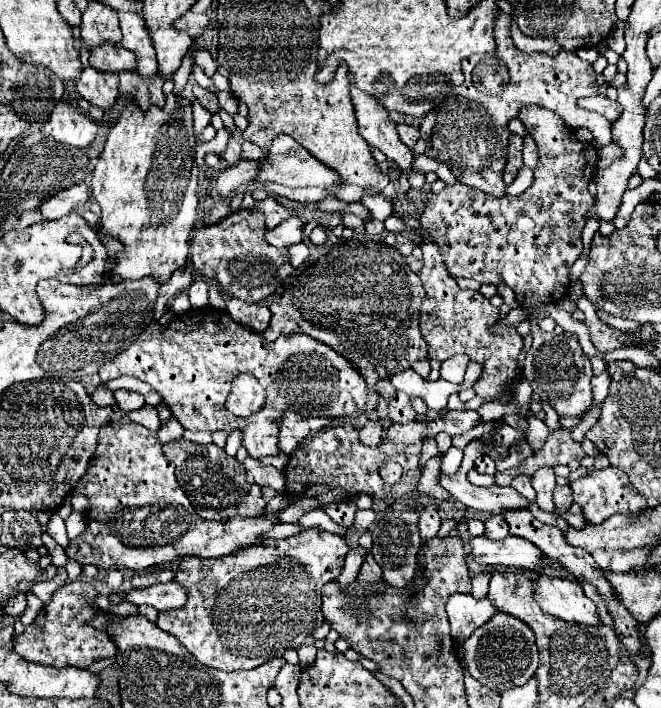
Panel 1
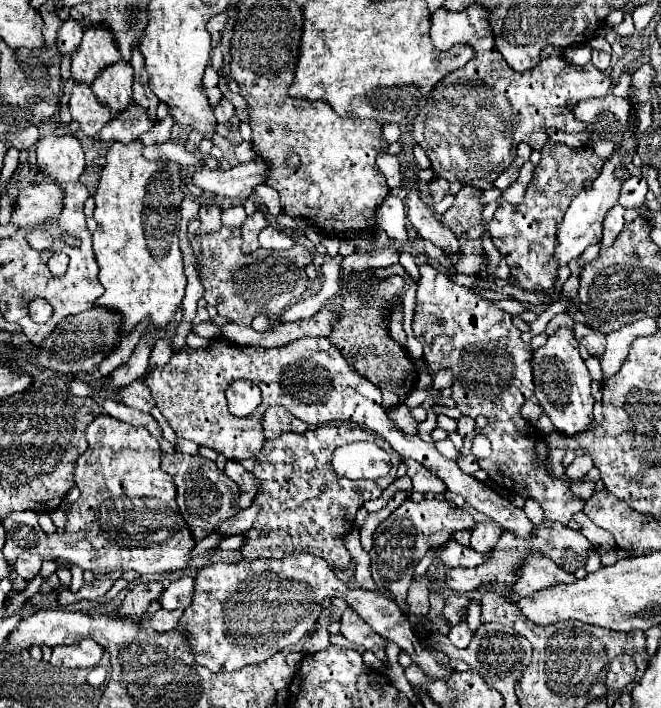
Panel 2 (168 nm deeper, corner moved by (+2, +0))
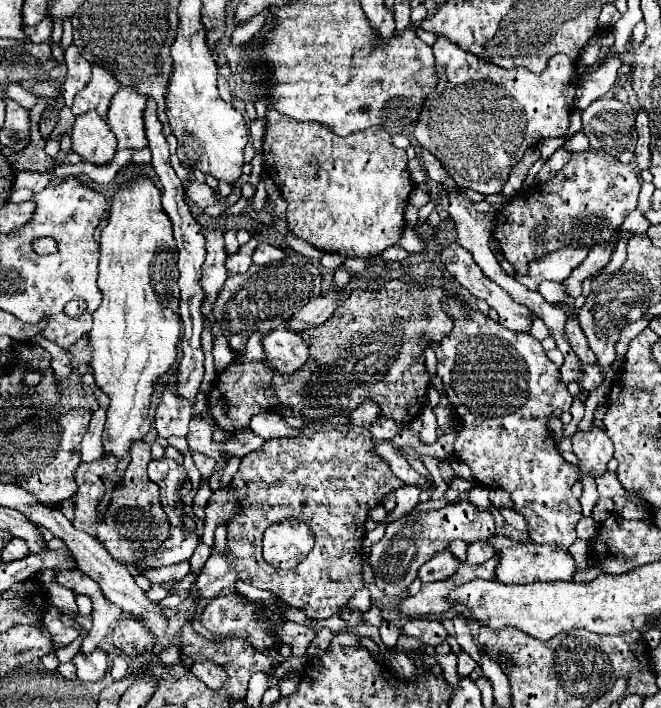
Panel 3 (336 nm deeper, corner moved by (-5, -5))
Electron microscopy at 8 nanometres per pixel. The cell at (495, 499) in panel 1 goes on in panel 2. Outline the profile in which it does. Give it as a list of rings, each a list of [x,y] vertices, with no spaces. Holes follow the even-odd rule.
[[[403,459],[407,465],[407,475],[413,481],[413,491],[419,493],[445,493],[445,487],[441,485],[441,481],[437,481],[437,477],[433,477],[433,473],[429,473],[427,469],[421,469],[413,459]]]

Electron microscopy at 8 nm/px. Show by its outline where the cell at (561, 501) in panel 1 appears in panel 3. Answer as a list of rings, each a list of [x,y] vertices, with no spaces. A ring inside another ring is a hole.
[[[446,298],[446,300],[444,300],[444,310],[454,318],[454,330],[452,330],[452,334],[448,334],[446,338],[442,338],[442,340],[438,342],[438,346],[434,346],[434,352],[436,352],[436,358],[438,358],[438,376],[440,376],[442,382],[444,382],[444,388],[446,388],[446,394],[448,394],[450,402],[456,406],[456,414],[462,418],[462,430],[458,432],[458,438],[456,438],[456,444],[454,444],[454,454],[460,456],[460,460],[470,466],[474,480],[478,480],[480,484],[486,484],[488,488],[502,488],[502,490],[506,490],[506,492],[512,494],[514,510],[520,512],[520,514],[528,520],[528,524],[530,524],[528,536],[530,536],[532,542],[536,542],[536,544],[556,544],[556,546],[560,546],[562,550],[568,550],[568,548],[576,542],[576,530],[574,530],[574,526],[576,526],[576,522],[582,518],[582,508],[580,508],[580,502],[578,502],[578,500],[572,496],[572,492],[570,492],[572,484],[578,480],[576,466],[574,466],[574,464],[568,464],[568,462],[560,456],[560,452],[558,452],[558,448],[554,446],[554,440],[552,440],[552,436],[548,434],[548,428],[546,428],[546,420],[548,420],[548,416],[550,416],[556,408],[562,408],[562,410],[564,410],[564,408],[570,408],[570,406],[572,406],[572,396],[570,396],[568,390],[560,384],[558,366],[548,360],[548,356],[546,356],[546,352],[542,350],[540,342],[534,340],[530,334],[516,334],[514,330],[508,330],[508,328],[500,326],[500,324],[492,320],[490,316],[482,314],[480,310],[470,308],[468,302],[462,300],[462,298]]]

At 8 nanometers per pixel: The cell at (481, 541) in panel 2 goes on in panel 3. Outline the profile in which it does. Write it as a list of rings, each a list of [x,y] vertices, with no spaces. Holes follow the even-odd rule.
[[[480,540],[480,542],[474,542],[468,546],[468,556],[466,556],[466,564],[468,566],[478,566],[482,562],[486,562],[488,558],[492,558],[494,550],[492,550],[492,544],[488,540]]]

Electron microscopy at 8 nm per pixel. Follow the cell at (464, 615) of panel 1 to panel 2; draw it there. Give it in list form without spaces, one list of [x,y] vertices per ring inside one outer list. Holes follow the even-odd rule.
[[[463,619],[463,621],[461,621],[457,627],[451,627],[449,641],[451,641],[455,647],[459,647],[459,649],[465,649],[465,647],[469,645],[471,637],[473,637],[473,633],[469,631],[469,627],[467,627],[467,621],[465,621],[465,619]]]

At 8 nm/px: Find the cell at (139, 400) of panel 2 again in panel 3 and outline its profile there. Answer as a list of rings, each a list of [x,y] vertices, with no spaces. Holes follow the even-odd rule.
[[[164,388],[154,416],[154,426],[158,434],[162,438],[186,436],[190,418],[200,415],[206,408],[206,404],[207,397],[204,393],[198,393],[195,402],[184,402],[184,400],[178,400],[168,388]]]

